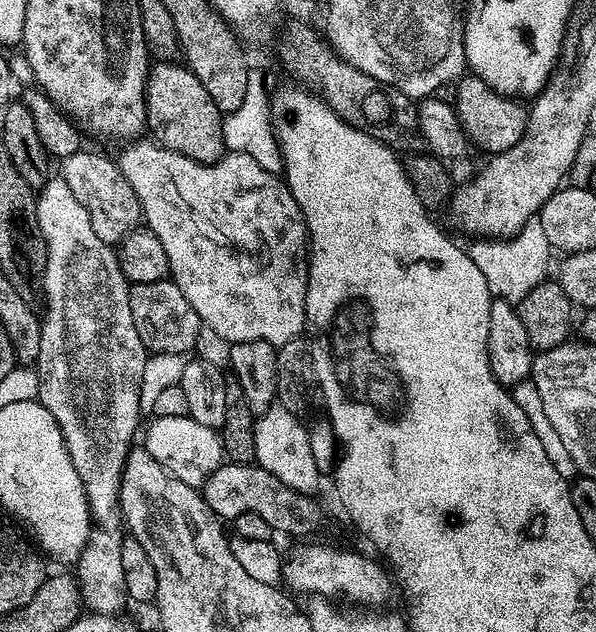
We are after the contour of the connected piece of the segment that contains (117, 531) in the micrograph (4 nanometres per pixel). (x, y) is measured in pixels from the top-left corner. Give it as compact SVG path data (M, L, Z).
M60 176L51 177L50 181L41 190L37 191L36 197L38 199L36 216L40 224L40 232L46 241L46 267L44 268L44 276L42 277L42 285L40 287L44 298L46 294L46 314L44 310L40 318L42 335L40 336L40 356L36 363L38 372L37 401L41 402L44 408L48 408L48 412L52 412L52 416L56 420L56 424L66 441L68 456L72 460L72 464L82 481L82 487L86 493L86 502L90 505L90 516L94 527L91 529L90 537L86 540L86 547L83 548L82 555L79 556L76 563L76 569L78 569L76 581L82 593L83 607L91 614L112 614L118 616L125 611L122 609L128 606L126 589L124 588L124 567L120 564L120 544L124 537L120 484L122 483L122 470L126 466L126 457L132 452L130 441L133 440L134 433L138 430L138 417L143 413L140 408L140 388L142 387L142 377L146 371L148 351L145 344L140 340L140 332L136 332L136 328L132 324L132 308L130 307L131 283L127 282L124 272L118 263L117 253L112 249L111 243L100 240L100 236L96 236L96 228L92 228L92 220L88 216L84 204L80 204L76 200L76 196L72 196L72 188L68 188L68 184Z

